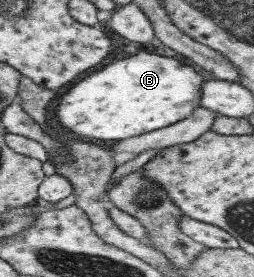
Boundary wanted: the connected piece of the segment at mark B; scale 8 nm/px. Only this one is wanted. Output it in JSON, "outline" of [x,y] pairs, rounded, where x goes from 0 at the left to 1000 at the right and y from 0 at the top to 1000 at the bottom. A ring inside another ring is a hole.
{"outline":[[[531,191],[500,213],[429,227],[406,249],[366,256],[335,285],[287,300],[287,314],[272,314],[268,325],[256,321],[209,386],[209,422],[224,451],[287,480],[295,502],[343,495],[398,509],[472,509],[657,458],[728,430],[783,386],[787,321],[807,292],[736,231],[732,217],[705,206],[654,206],[598,191]]]}

